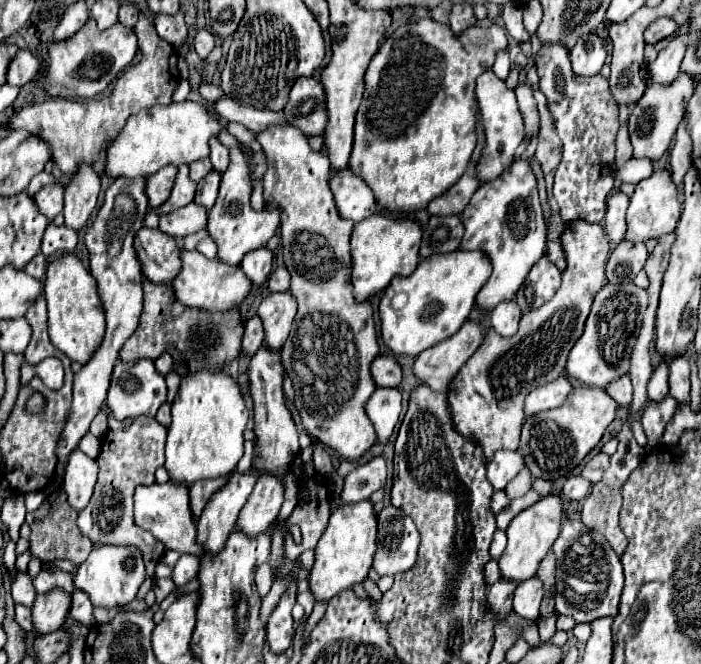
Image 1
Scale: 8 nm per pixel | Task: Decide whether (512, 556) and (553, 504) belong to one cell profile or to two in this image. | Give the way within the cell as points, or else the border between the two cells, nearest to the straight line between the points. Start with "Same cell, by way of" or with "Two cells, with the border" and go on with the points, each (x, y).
Same cell, by way of (534, 531)

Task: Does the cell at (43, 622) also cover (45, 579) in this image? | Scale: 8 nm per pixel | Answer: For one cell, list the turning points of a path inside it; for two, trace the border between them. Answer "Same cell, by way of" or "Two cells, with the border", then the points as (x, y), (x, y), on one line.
Two cells, with the border (38, 594), (50, 593), (53, 592), (53, 589), (60, 589), (65, 590), (68, 594), (71, 595)

